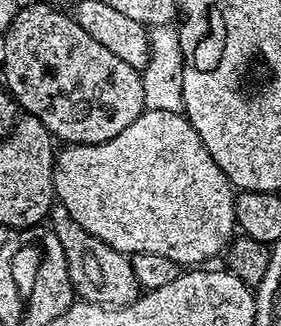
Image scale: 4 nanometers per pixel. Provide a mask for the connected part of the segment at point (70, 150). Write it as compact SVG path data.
M145 110L141 112L138 118L134 118L134 122L130 122L130 126L126 126L126 130L122 130L122 134L118 134L106 142L101 144L70 144L61 147L55 153L53 186L55 199L62 206L66 206L70 218L74 218L74 222L78 222L78 226L82 226L82 230L86 230L94 238L106 242L114 250L125 254L134 252L162 254L162 258L170 258L170 262L181 266L204 266L207 265L204 264L207 260L214 259L219 252L221 255L228 248L234 239L234 233L237 231L234 189L228 183L226 174L222 174L220 167L214 162L214 158L210 158L210 150L206 150L206 146L202 146L202 138L198 138L198 130L194 130L194 126L190 126L188 117L180 112Z

